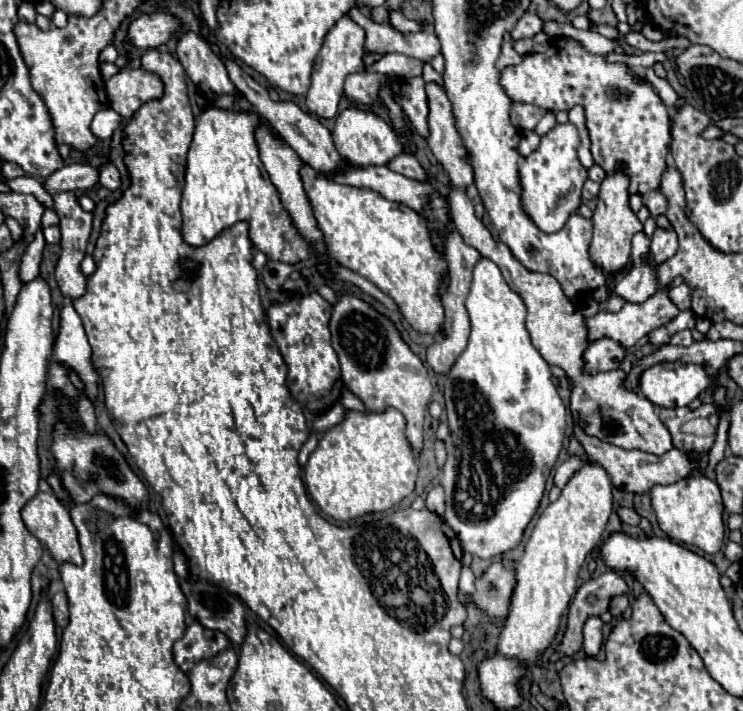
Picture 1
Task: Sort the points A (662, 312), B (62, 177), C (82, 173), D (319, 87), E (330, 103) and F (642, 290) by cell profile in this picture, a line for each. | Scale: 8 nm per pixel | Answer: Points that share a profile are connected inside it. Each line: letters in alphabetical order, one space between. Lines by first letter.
A
B C
D E
F

